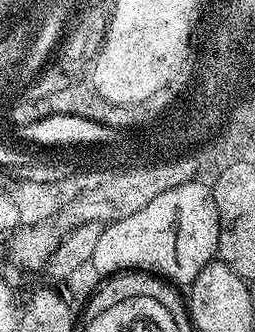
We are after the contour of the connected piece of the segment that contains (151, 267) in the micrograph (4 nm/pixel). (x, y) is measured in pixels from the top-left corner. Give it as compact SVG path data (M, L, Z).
M183 185L181 191L159 193L137 213L110 222L95 242L92 263L101 277L116 271L152 271L174 285L188 285L210 262L207 249L214 241L215 212L209 194L196 185Z

